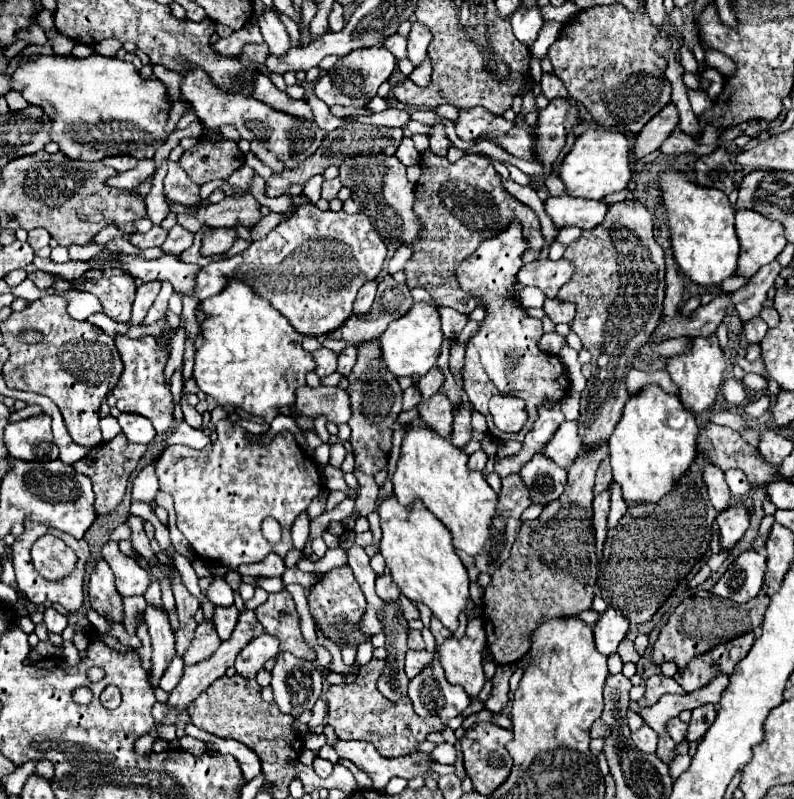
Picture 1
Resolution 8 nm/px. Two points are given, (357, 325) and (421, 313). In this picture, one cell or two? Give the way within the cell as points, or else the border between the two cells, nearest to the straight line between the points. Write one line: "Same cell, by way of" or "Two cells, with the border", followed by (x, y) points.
Two cells, with the border (378, 339), (379, 336), (383, 335), (387, 326), (391, 322), (405, 316), (411, 310), (414, 303)

